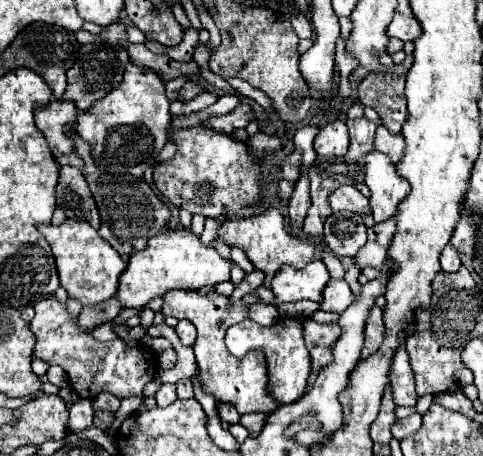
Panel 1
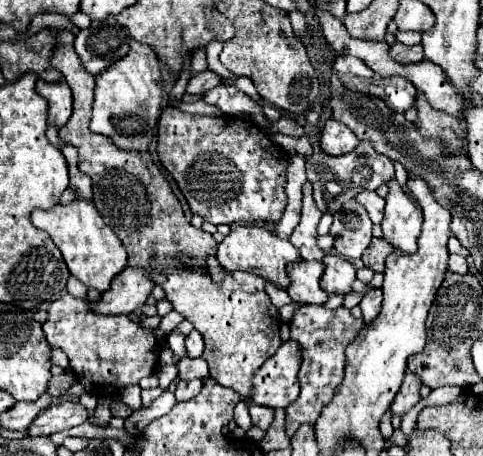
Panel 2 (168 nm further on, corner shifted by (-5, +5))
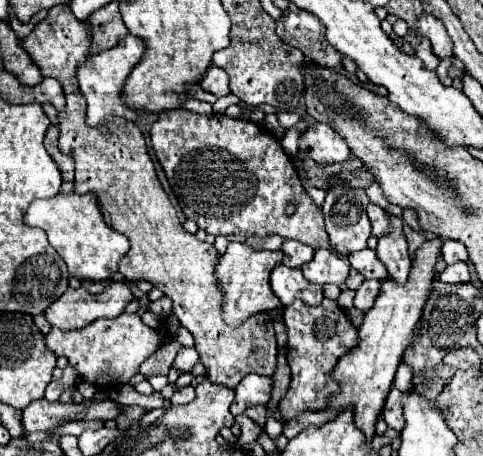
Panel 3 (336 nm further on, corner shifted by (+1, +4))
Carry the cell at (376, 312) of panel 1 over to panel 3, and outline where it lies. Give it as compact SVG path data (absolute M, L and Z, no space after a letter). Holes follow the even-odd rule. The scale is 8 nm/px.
M372 278L372 280L364 280L364 282L360 284L360 288L356 290L354 306L360 308L362 312L368 312L370 306L374 304L378 292L380 292L380 282L378 282L378 280L374 280L374 278Z

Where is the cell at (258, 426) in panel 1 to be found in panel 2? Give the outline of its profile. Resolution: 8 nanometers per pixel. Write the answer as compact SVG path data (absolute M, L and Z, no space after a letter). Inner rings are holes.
M250 405L250 417L252 417L252 425L260 427L262 431L268 431L268 427L274 421L274 409L260 407L260 405Z

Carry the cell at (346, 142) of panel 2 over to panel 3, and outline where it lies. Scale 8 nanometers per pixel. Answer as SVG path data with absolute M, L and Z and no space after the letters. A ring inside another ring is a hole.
M314 124L298 140L298 148L318 164L334 164L350 158L350 148L328 124Z

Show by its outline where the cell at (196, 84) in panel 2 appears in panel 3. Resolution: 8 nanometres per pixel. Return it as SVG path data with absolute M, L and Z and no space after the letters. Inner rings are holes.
M218 66L208 68L208 72L204 74L200 86L202 86L206 92L212 92L214 96L228 96L228 94L230 94L228 74L226 74L222 68L218 68Z

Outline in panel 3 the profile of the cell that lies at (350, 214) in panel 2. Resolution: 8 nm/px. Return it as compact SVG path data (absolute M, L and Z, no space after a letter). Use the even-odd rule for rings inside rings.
M348 182L344 184L336 184L328 190L326 194L326 200L322 204L322 210L324 210L324 218L326 218L326 232L330 236L330 242L332 246L338 250L338 252L356 252L356 250L362 250L366 248L366 240L370 238L372 234L372 228L370 228L370 220L366 216L366 204L368 204L368 196L366 196L366 190L364 188L352 188Z

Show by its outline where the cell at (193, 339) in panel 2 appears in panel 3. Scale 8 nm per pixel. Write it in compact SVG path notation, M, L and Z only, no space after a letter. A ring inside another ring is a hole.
M182 348L182 350L178 352L172 368L176 368L178 374L184 374L184 372L190 372L196 362L198 362L198 352L196 352L196 348Z

